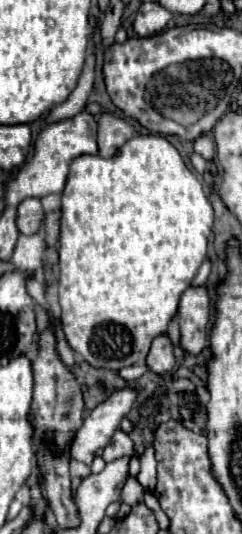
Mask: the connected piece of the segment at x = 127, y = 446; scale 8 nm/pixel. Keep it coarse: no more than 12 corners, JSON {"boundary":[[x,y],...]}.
{"boundary":[[122,429],[112,435],[102,457],[114,461],[130,455],[130,475],[140,471],[132,439]]}

